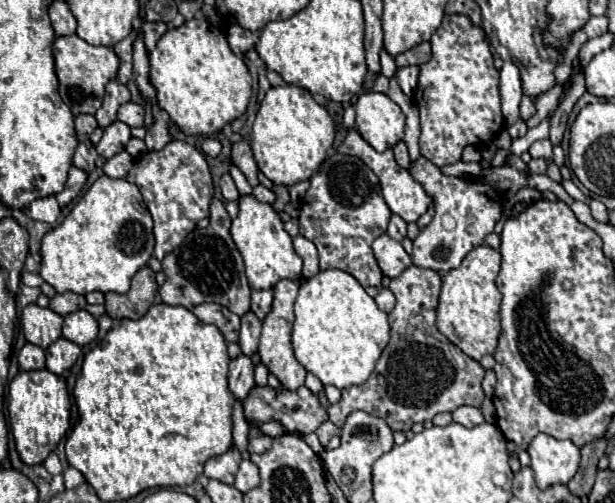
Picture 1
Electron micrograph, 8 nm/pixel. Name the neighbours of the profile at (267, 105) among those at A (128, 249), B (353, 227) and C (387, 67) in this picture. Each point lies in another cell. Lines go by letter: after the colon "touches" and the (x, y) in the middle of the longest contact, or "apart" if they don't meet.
A: apart
B: touches (320, 165)
C: apart

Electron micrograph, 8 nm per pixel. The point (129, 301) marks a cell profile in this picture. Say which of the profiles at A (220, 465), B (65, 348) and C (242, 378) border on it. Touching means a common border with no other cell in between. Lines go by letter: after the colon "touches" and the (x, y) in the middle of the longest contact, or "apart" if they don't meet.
A: apart
B: apart
C: apart

